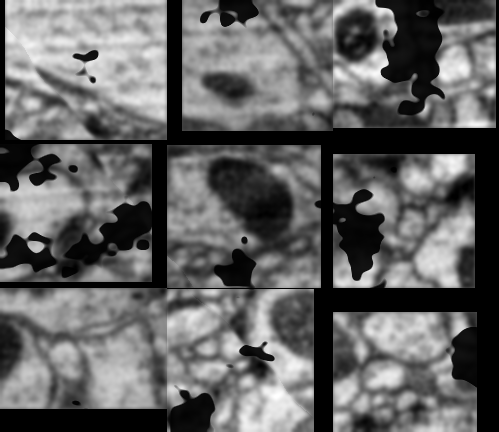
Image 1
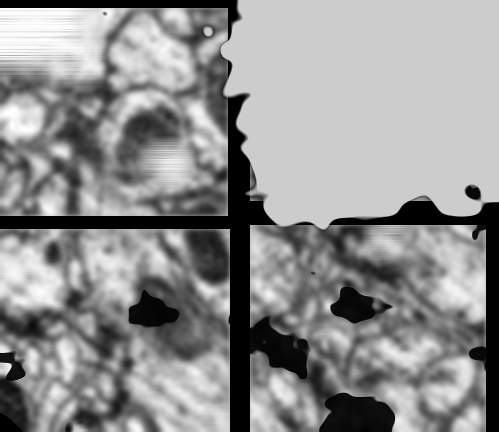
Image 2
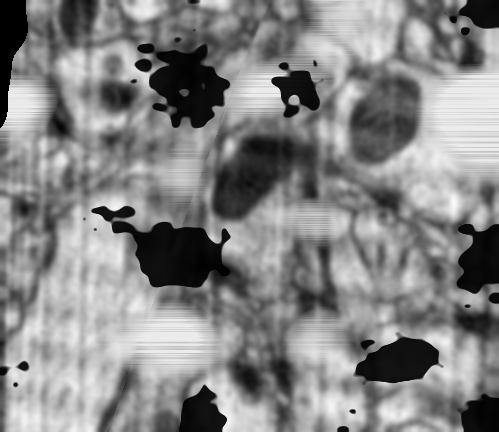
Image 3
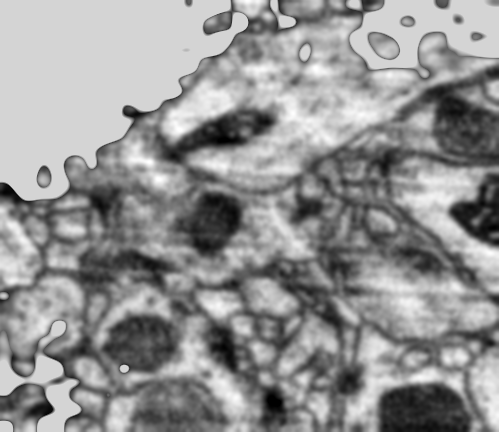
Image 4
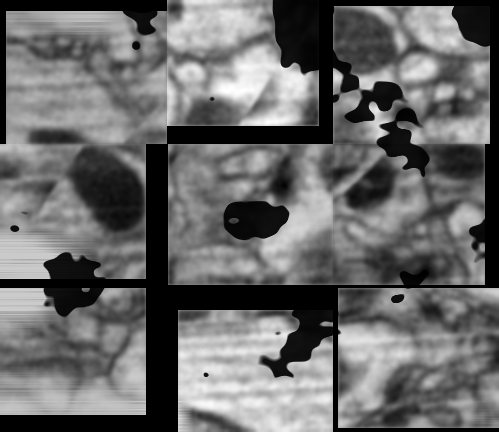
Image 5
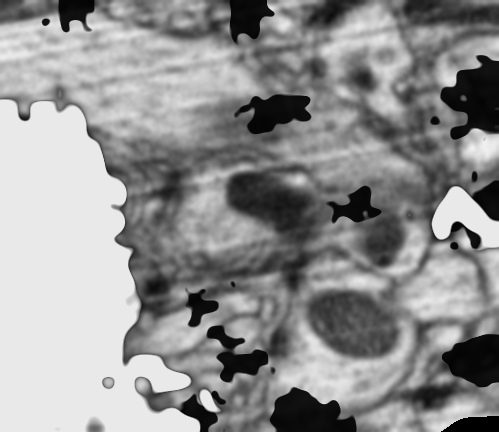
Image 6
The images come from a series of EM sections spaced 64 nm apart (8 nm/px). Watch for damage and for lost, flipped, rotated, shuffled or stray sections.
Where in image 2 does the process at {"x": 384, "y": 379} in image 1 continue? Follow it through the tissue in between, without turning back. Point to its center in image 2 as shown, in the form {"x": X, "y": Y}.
{"x": 176, "y": 18}

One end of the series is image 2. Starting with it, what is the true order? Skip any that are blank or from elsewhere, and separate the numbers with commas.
2, 6, 3, 1, 5, 4

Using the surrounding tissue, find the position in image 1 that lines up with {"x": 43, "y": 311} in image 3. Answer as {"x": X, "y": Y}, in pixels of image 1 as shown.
{"x": 145, "y": 5}

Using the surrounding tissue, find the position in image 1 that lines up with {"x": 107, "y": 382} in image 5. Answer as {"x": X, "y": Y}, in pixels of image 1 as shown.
{"x": 411, "y": 269}

